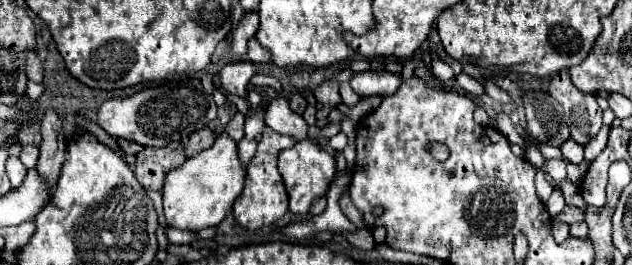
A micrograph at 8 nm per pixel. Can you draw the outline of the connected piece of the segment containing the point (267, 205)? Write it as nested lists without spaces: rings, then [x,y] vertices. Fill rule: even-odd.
[[[266,127],[264,135],[262,135],[262,141],[258,143],[258,151],[248,163],[246,187],[244,187],[242,195],[236,199],[236,203],[234,203],[234,219],[244,229],[252,229],[254,231],[254,229],[260,229],[264,225],[278,223],[288,213],[288,195],[286,195],[286,187],[282,183],[282,177],[278,173],[276,161],[278,161],[278,153],[282,149],[288,149],[288,147],[294,147],[294,145],[296,145],[294,137],[280,135],[274,129]]]

